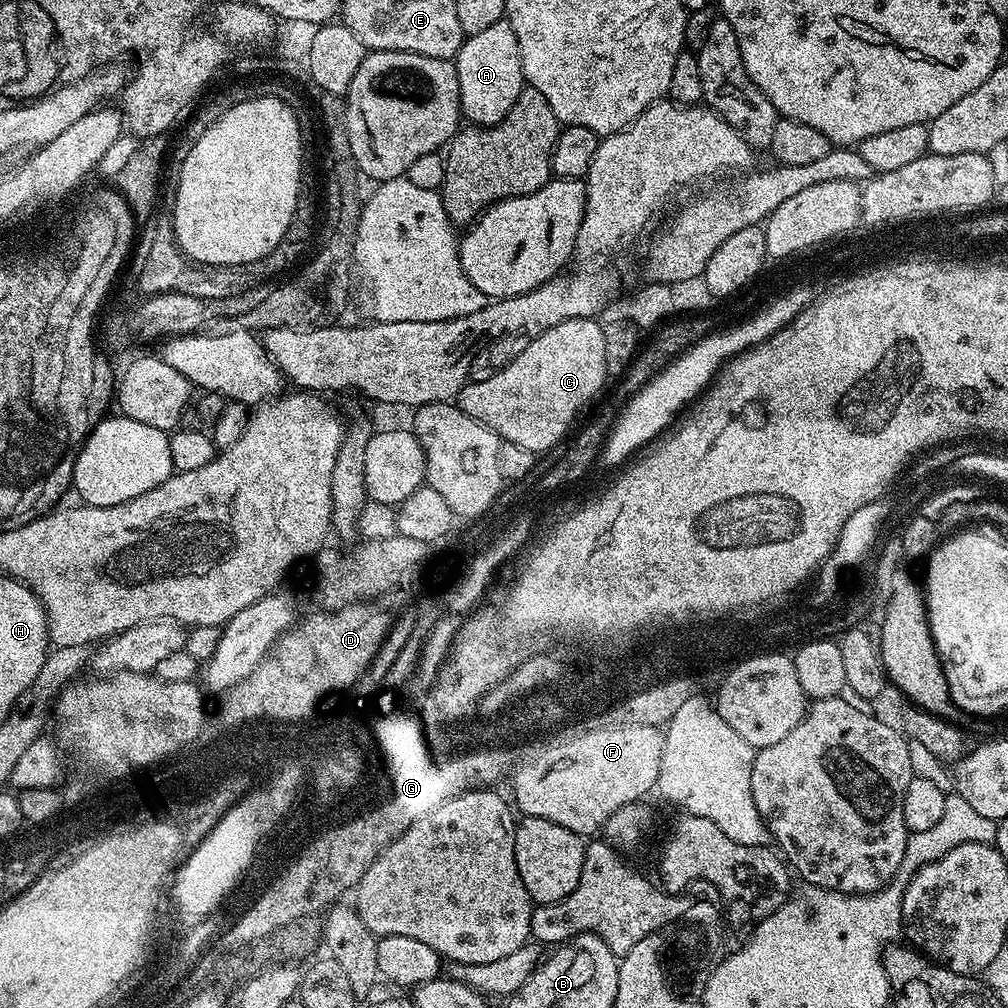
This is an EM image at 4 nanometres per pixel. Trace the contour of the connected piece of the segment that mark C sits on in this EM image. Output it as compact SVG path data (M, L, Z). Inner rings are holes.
M596 318L567 320L541 336L533 336L528 345L509 362L485 380L473 379L461 389L458 406L470 418L485 424L499 434L501 441L516 443L535 454L542 454L552 448L568 432L568 423L599 394L604 380L609 379L606 370L606 338L601 321Z

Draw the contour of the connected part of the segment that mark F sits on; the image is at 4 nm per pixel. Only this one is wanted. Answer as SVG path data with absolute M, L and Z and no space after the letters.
M615 724L612 728L589 728L589 732L550 745L529 764L521 763L511 777L515 807L520 807L524 816L558 822L558 826L566 826L581 838L599 833L619 808L643 801L644 795L656 788L664 750L664 733L654 726Z

